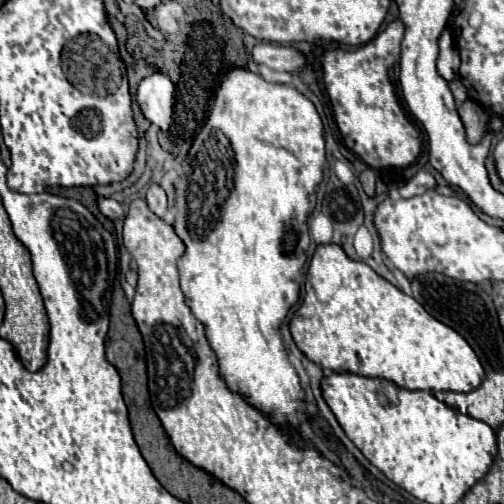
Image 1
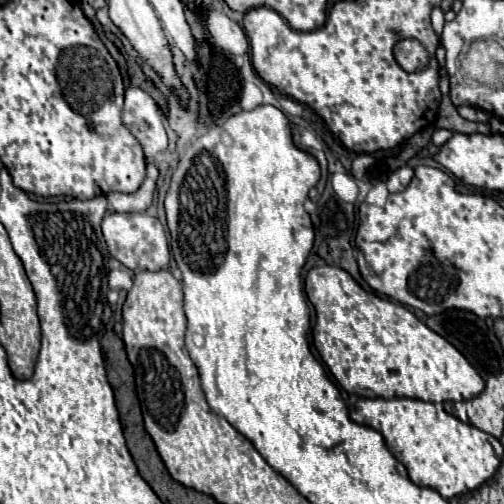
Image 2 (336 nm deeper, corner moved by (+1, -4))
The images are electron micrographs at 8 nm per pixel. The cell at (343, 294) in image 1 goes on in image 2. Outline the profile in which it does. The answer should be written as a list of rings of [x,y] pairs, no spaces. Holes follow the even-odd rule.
[[[334,266],[312,268],[306,276],[306,296],[316,310],[314,346],[346,392],[366,398],[418,398],[432,404],[446,400],[470,400],[482,392],[484,380],[448,340],[432,332],[400,302],[390,302],[388,298],[366,292],[346,270]]]

